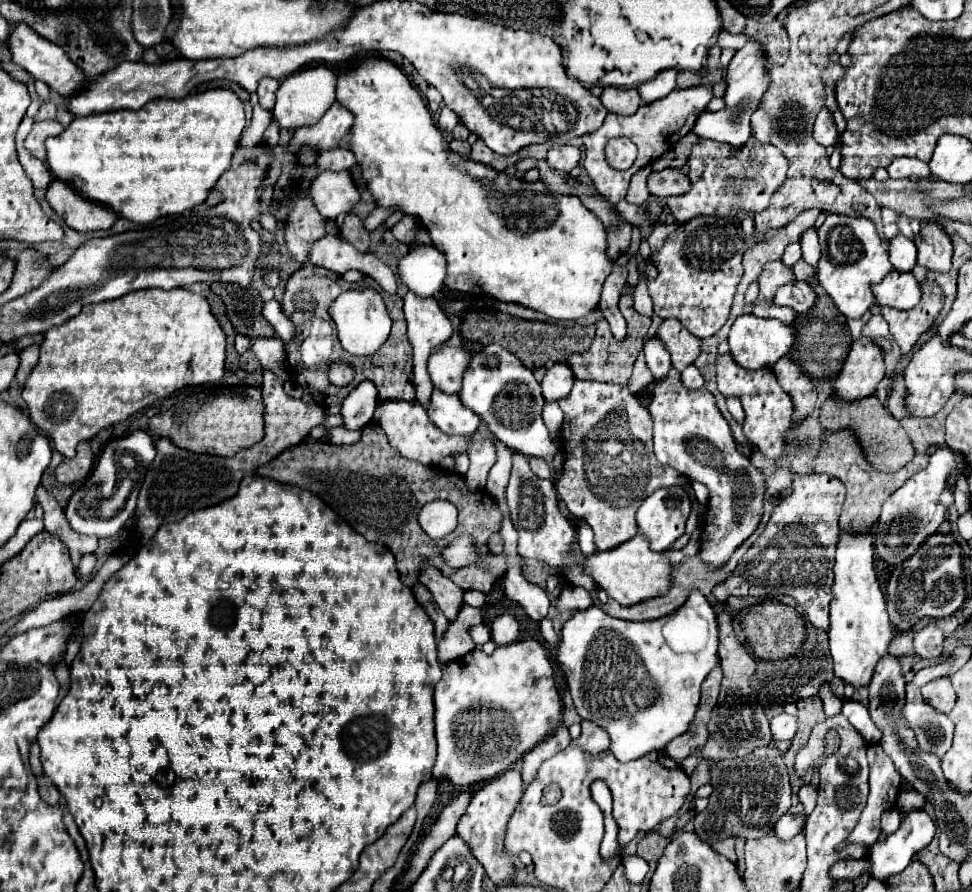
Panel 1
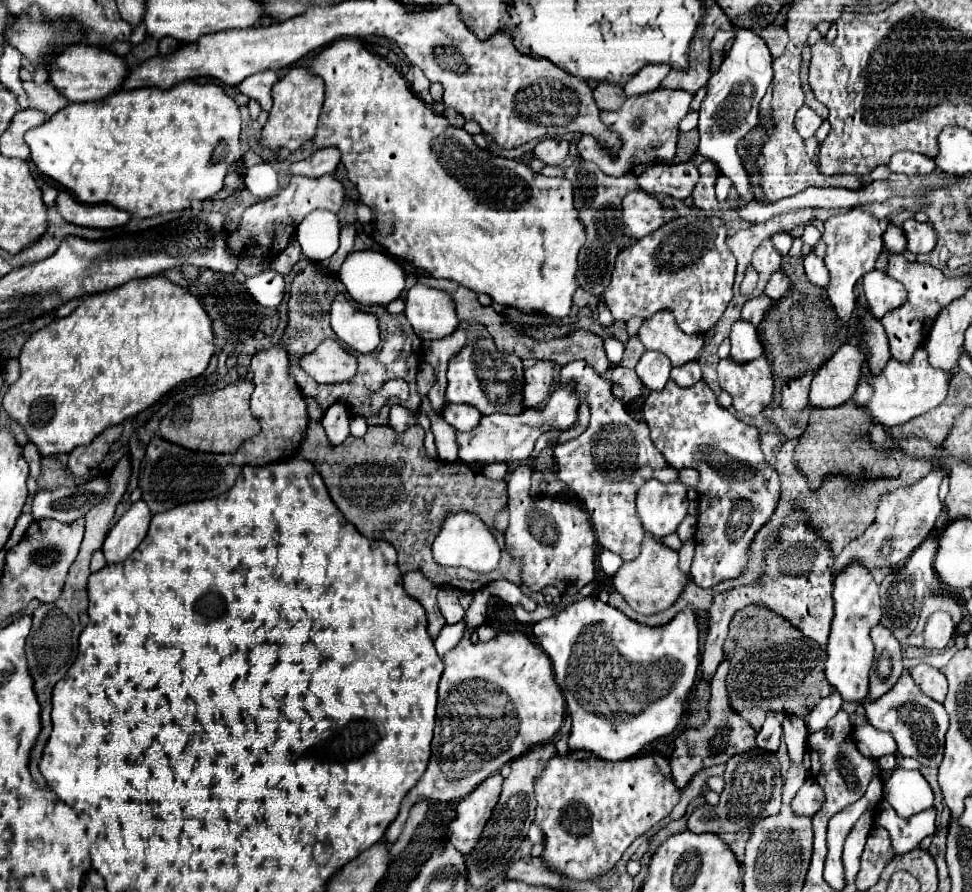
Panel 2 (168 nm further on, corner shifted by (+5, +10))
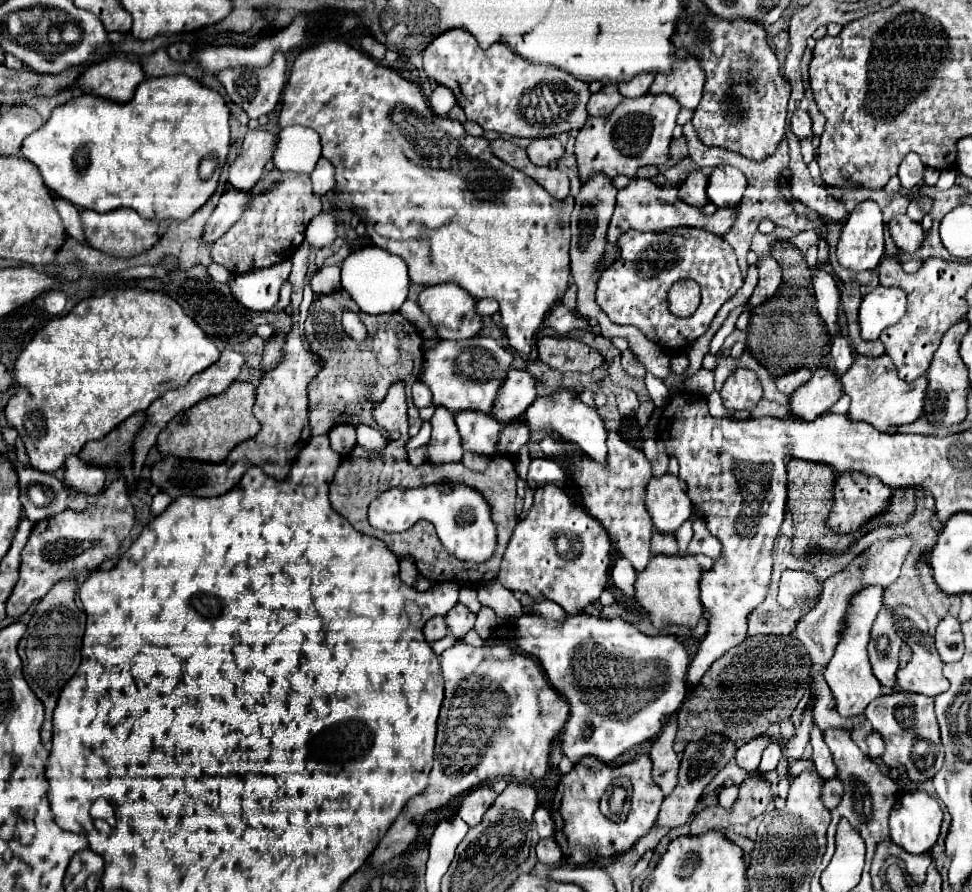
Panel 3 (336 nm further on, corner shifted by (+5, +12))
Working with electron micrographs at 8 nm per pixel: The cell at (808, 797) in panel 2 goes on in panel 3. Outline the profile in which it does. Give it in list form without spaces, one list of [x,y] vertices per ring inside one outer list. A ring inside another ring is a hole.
[[[831,778],[825,782],[823,786],[823,804],[829,806],[829,810],[833,810],[839,802],[841,802],[841,794],[843,794],[843,786],[839,778]]]

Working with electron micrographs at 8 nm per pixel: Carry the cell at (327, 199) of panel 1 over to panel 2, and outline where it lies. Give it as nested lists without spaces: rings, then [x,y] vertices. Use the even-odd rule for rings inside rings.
[[[331,174],[321,178],[293,176],[289,186],[283,188],[277,196],[261,200],[243,212],[237,230],[231,232],[229,236],[229,246],[239,254],[257,254],[257,256],[271,258],[289,244],[291,236],[295,234],[295,228],[307,214],[311,214],[313,210],[329,210],[337,214],[343,202],[345,202],[345,188]]]

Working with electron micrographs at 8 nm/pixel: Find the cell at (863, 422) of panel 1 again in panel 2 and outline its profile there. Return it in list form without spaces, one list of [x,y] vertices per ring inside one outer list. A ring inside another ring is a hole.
[[[853,400],[835,406],[835,408],[811,408],[809,426],[801,436],[799,446],[795,448],[795,464],[807,474],[811,482],[811,490],[821,486],[821,480],[827,474],[843,472],[853,478],[879,478],[879,476],[897,476],[899,466],[891,454],[877,450],[867,432],[873,420],[869,420],[869,412],[863,406],[857,406]]]

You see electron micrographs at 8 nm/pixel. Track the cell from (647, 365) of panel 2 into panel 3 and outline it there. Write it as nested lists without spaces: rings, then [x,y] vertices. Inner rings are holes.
[[[647,372],[647,374],[645,374],[645,384],[647,384],[647,390],[649,390],[649,396],[651,396],[653,404],[655,404],[657,408],[661,408],[661,406],[667,402],[667,398],[669,398],[669,392],[667,392],[663,380]]]

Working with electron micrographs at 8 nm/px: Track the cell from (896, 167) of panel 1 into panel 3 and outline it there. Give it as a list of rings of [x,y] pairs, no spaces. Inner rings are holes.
[[[907,154],[899,166],[899,180],[901,180],[901,186],[905,190],[911,190],[915,186],[919,186],[923,182],[923,172],[925,172],[925,166],[921,164],[919,156],[917,154]]]

